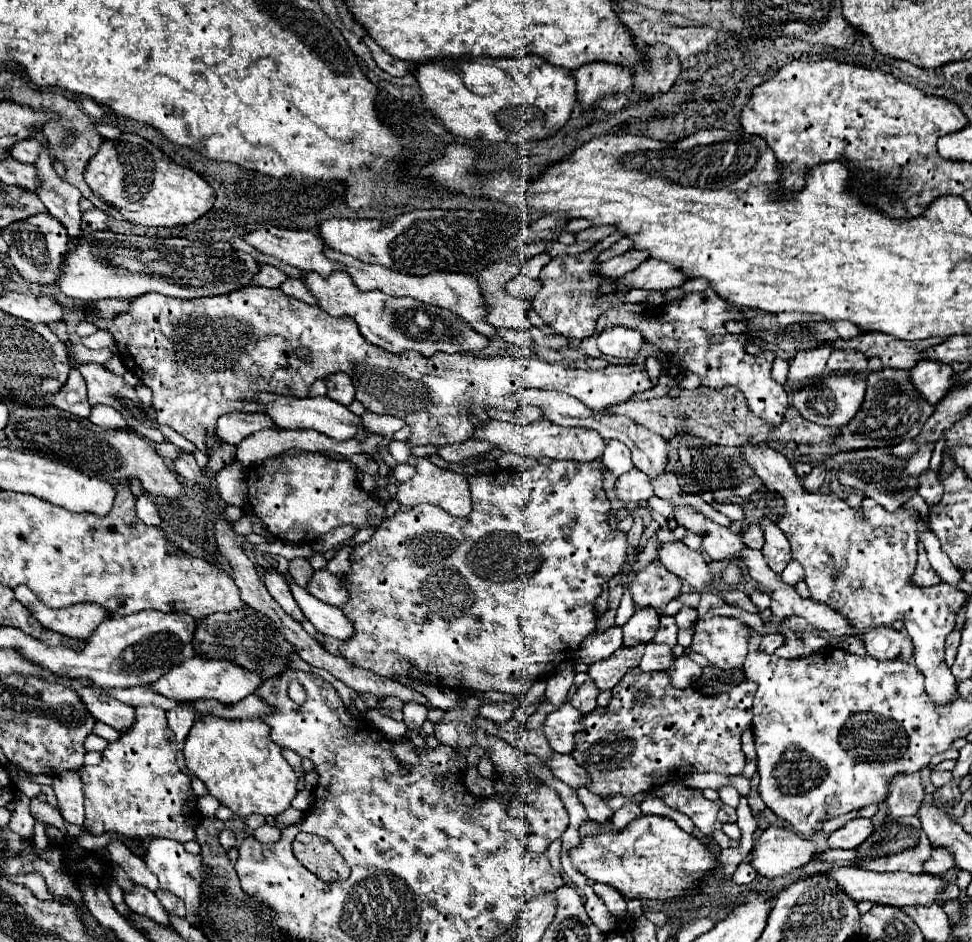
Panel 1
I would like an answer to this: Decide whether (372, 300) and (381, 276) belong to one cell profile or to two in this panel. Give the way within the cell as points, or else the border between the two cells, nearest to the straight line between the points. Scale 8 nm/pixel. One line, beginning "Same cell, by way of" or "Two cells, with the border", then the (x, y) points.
Two cells, with the border (343, 270), (346, 270), (346, 273), (350, 275), (360, 291), (381, 289), (384, 293), (391, 296), (411, 297), (420, 303), (441, 307), (453, 313)

